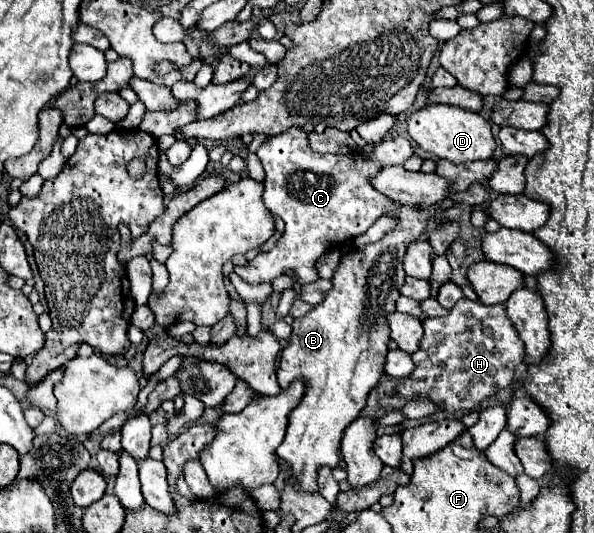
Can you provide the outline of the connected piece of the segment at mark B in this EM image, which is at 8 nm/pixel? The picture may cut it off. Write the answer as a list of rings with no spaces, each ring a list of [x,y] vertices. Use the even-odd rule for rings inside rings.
[[[445,198],[429,208],[401,204],[395,212],[387,214],[397,220],[395,230],[387,232],[375,244],[365,244],[345,254],[331,276],[333,288],[325,294],[323,302],[291,324],[293,332],[289,346],[281,352],[277,380],[281,388],[287,388],[295,378],[301,378],[305,382],[305,394],[289,414],[285,442],[277,448],[277,456],[291,466],[291,476],[297,478],[301,490],[317,492],[315,474],[319,466],[337,468],[345,428],[365,408],[369,390],[383,374],[389,342],[385,316],[395,312],[399,288],[405,282],[401,264],[407,246],[423,234],[427,220],[439,208],[447,210],[451,206],[453,202]]]

